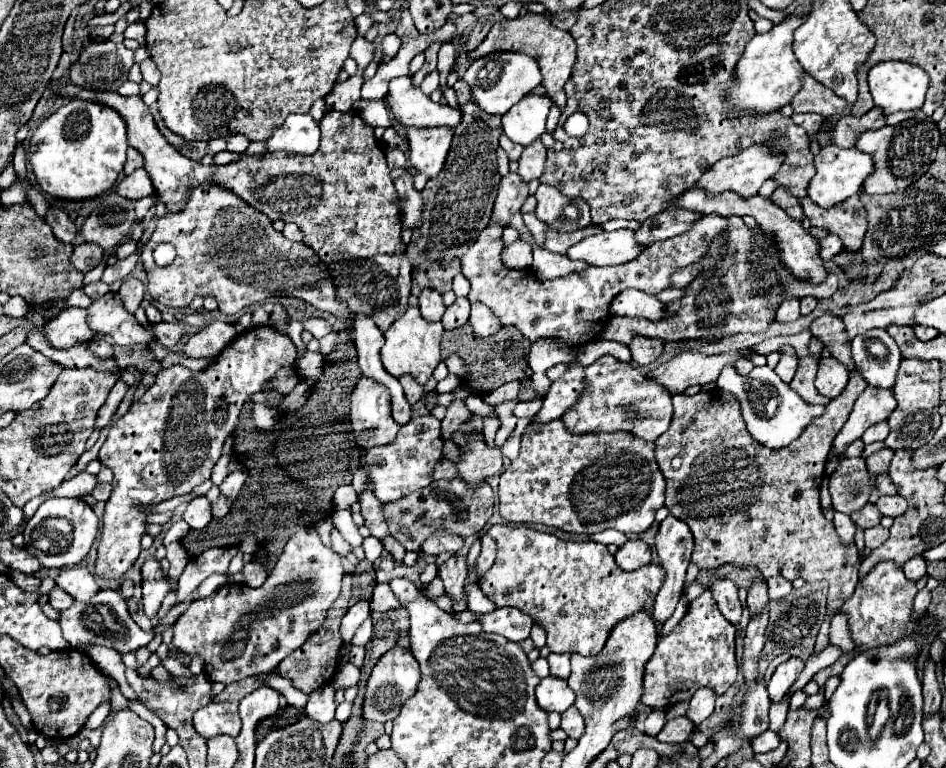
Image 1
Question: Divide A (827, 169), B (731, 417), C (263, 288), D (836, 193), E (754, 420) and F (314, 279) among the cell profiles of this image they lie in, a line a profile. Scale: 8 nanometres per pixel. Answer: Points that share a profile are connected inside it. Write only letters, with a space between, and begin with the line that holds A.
A D
B
C F
E

